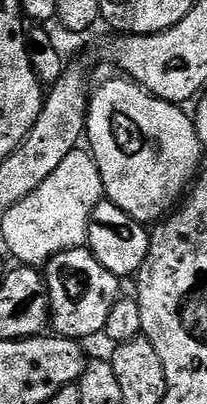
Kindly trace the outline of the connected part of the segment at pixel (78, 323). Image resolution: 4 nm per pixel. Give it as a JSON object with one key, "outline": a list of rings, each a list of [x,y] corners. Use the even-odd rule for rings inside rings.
{"outline":[[[89,248],[69,249],[56,255],[46,262],[44,276],[50,300],[48,325],[57,336],[85,342],[86,337],[94,337],[97,333],[99,336],[105,330],[108,315],[112,315],[112,307],[120,300],[120,279],[105,269]]]}

